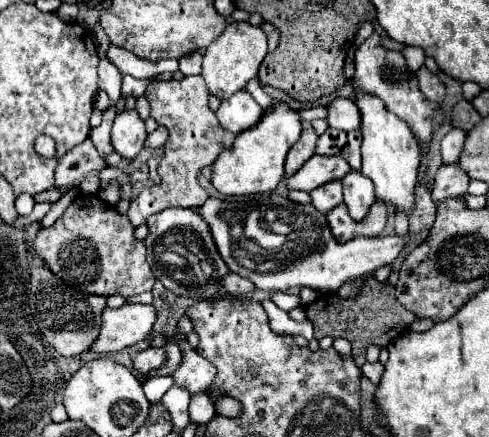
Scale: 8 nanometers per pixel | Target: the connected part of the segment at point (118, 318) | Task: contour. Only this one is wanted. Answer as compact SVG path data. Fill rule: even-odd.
M123 304L121 308L105 308L99 338L89 350L105 354L133 346L147 338L155 318L155 308L151 304Z

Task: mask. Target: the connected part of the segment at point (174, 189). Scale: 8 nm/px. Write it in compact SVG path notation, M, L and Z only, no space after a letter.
M201 75L186 76L181 80L171 79L167 82L155 78L149 82L145 96L151 106L151 118L155 118L159 126L165 126L169 130L169 138L163 146L163 158L157 168L161 182L153 188L143 188L137 200L131 202L127 218L131 220L133 226L143 224L149 216L171 206L197 208L205 200L205 196L209 196L207 190L203 190L197 182L199 170L211 166L219 156L219 152L231 148L235 140L235 134L227 132L219 124L217 116L209 110L207 106L209 90Z

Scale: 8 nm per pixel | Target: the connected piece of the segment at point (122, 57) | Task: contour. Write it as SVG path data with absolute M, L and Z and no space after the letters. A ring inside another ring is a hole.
M115 44L109 46L107 58L109 58L109 62L113 62L117 66L121 76L131 74L135 78L153 78L153 76L159 76L163 72L177 72L179 70L179 62L177 60L147 62L147 60L137 58L133 52L129 52L125 48L119 48Z

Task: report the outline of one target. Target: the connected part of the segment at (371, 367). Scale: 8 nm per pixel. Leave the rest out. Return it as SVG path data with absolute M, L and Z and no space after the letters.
M367 362L365 366L361 366L361 372L373 382L373 384L379 384L381 380L381 374L383 374L383 364L381 362Z

